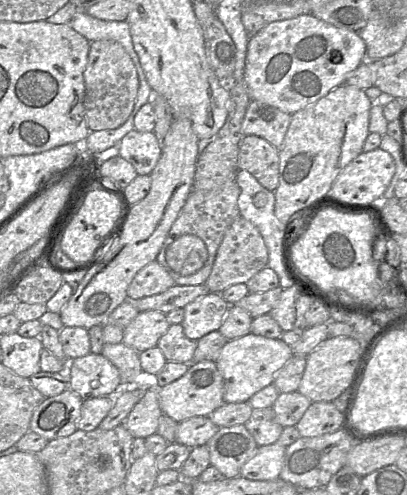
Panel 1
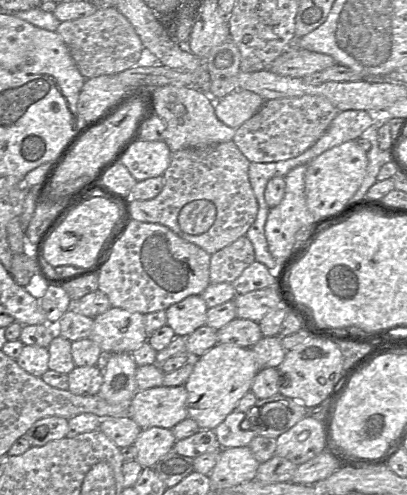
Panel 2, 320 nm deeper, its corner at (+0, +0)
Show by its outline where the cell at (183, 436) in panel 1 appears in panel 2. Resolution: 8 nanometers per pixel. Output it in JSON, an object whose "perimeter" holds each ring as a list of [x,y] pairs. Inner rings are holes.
{"perimeter":[[[161,427],[143,429],[134,442],[137,462],[143,468],[154,467],[161,457],[173,449],[176,441],[171,429]]]}

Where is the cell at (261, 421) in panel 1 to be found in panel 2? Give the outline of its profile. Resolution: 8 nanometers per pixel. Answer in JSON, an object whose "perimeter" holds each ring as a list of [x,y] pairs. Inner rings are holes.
{"perimeter":[[[234,410],[214,430],[221,449],[249,446],[257,436],[244,412]]]}

